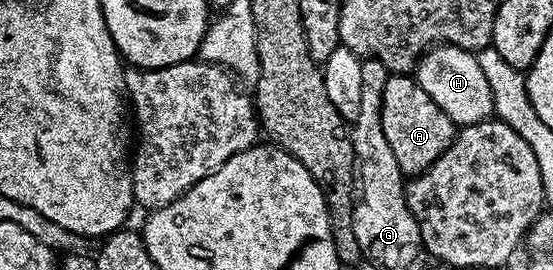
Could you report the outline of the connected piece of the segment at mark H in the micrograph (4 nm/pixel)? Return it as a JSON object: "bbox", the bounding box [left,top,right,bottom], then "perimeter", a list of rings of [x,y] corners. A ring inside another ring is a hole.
{"bbox":[414,45,493,127],"perimeter":[[[439,45],[428,51],[420,59],[414,77],[422,92],[450,116],[457,127],[477,126],[479,122],[493,117],[493,102],[486,75],[482,72],[477,55],[471,50],[460,50],[457,46]]]}

